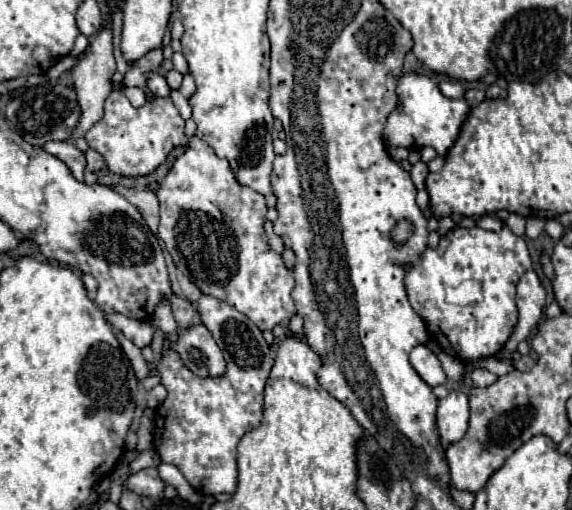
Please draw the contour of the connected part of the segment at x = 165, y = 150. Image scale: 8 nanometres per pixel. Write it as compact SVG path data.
M112 90L106 98L104 120L100 120L84 138L88 146L106 160L106 168L118 176L146 176L154 172L168 154L186 140L184 120L170 98L152 94L144 106L134 108L120 90Z

